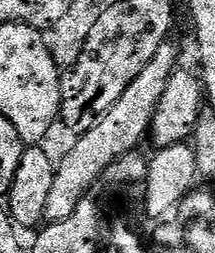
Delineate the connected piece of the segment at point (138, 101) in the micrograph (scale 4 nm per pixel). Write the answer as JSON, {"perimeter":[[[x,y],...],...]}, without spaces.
{"perimeter":[[[173,43],[162,45],[160,51],[152,55],[152,63],[148,63],[144,71],[140,71],[140,75],[132,79],[132,83],[128,83],[128,91],[124,91],[124,95],[116,99],[112,111],[108,111],[108,115],[104,115],[104,119],[100,119],[96,127],[81,134],[75,140],[78,142],[63,155],[62,161],[60,157],[54,170],[52,191],[48,194],[45,215],[47,222],[68,219],[68,215],[76,211],[80,199],[84,199],[96,179],[100,179],[100,175],[104,175],[104,171],[108,171],[108,167],[112,167],[116,159],[120,159],[120,155],[128,155],[141,146],[138,144],[147,138],[150,123],[156,115],[156,107],[164,95],[164,87],[179,65],[177,47]]]}

